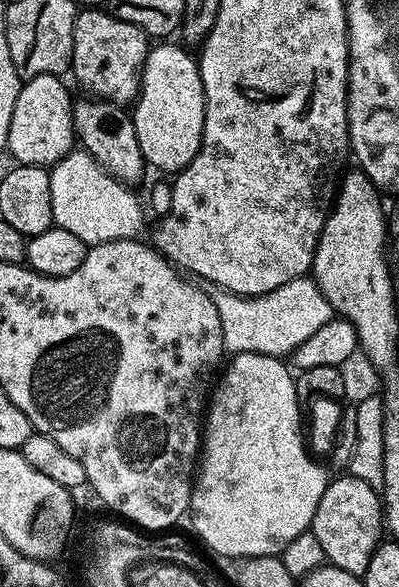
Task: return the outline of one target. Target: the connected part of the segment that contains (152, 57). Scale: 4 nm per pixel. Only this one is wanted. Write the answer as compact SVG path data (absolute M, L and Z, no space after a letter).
M155 45L147 51L144 84L133 106L133 121L144 163L178 172L193 161L203 143L203 81L196 59L190 58L182 45Z

